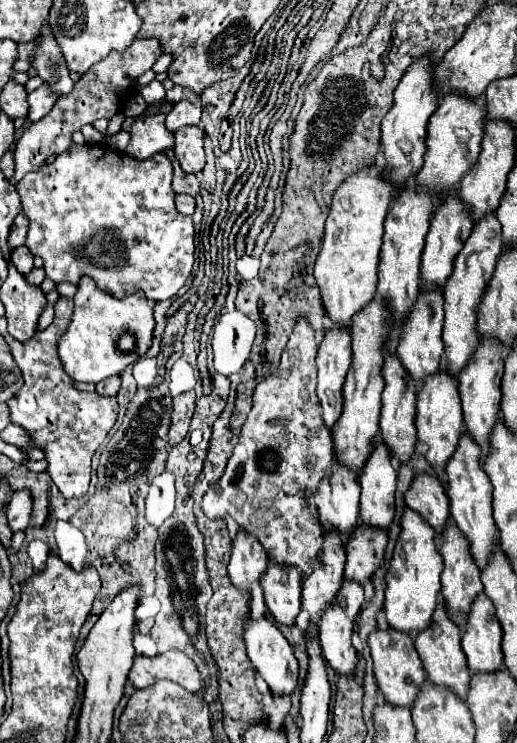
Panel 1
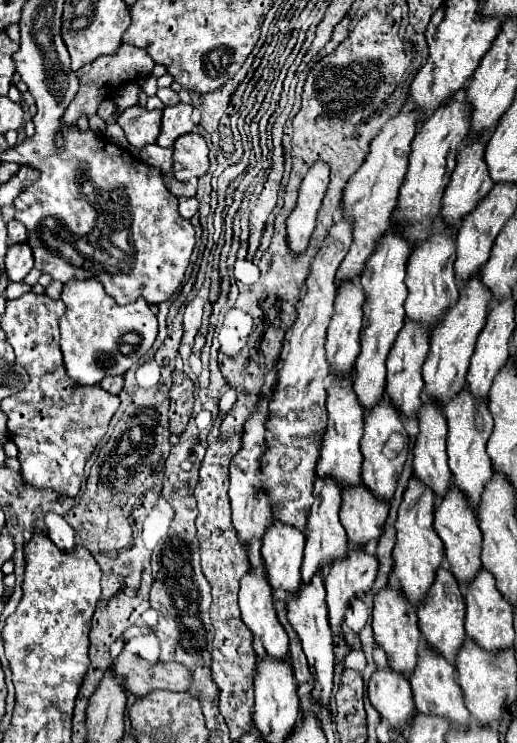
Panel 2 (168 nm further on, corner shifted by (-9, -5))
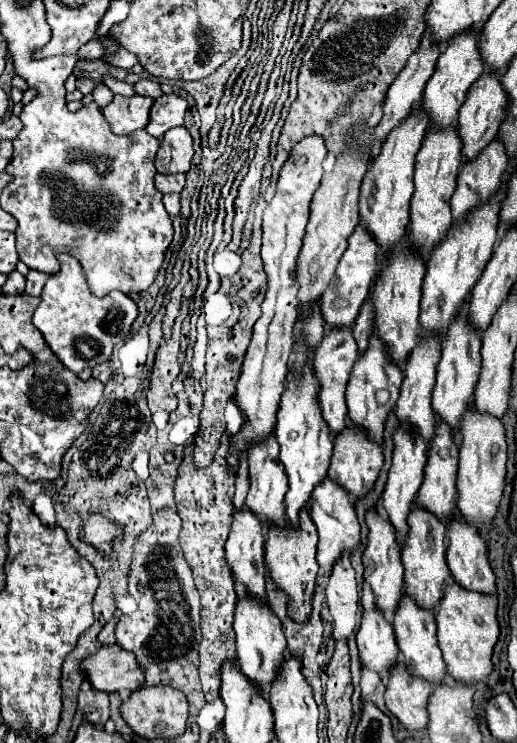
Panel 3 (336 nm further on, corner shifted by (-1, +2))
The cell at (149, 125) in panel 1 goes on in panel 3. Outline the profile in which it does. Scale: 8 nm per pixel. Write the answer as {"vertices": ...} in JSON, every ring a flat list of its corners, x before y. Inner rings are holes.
{"vertices":[[139,94,133,96,115,96,109,106,103,108,105,118,111,124,115,134,131,134,133,130,145,128,149,122,149,110,153,106,153,98,145,98]]}

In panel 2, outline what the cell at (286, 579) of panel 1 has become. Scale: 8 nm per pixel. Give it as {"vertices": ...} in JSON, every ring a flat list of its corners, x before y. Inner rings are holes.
{"vertices":[[277,523,263,537,263,565,273,591,297,595,301,589,301,563,303,563,305,537,293,527]]}

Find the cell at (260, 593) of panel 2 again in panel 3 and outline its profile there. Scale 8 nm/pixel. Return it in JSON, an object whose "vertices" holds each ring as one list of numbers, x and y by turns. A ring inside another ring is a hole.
{"vertices":[[235,508,233,510,233,524,229,532,229,540,225,544,227,560,231,566,231,572,241,580,245,590,259,600,265,600,265,558,263,558,263,544,265,544,265,528,249,508]]}

